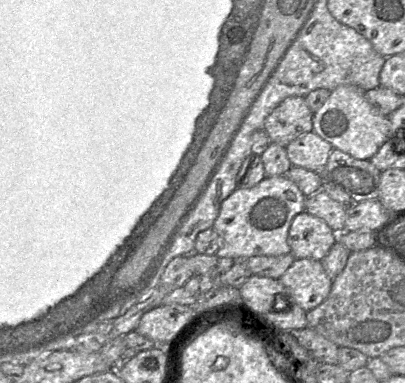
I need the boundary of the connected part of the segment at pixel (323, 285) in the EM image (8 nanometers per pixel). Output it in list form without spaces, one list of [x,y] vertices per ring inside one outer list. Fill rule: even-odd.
[[[295,259],[279,280],[286,294],[306,312],[325,301],[333,283],[322,262],[311,259]]]

